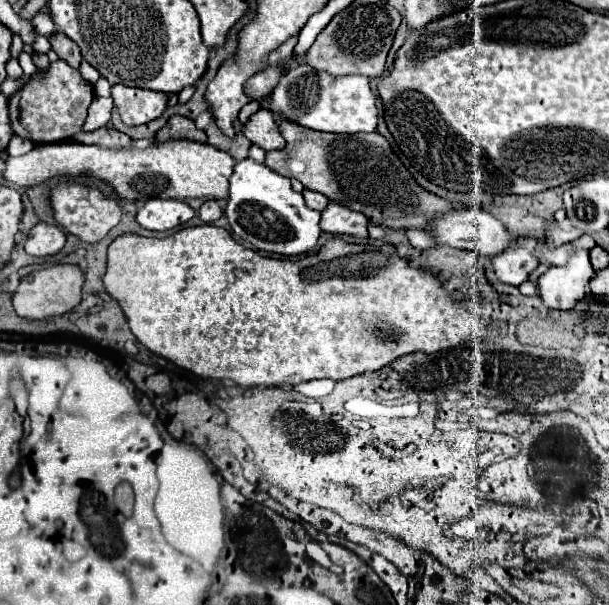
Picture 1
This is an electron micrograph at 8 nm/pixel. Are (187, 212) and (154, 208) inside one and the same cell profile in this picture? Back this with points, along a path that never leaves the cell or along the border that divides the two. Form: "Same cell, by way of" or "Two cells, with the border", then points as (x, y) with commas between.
Same cell, by way of (179, 210)

